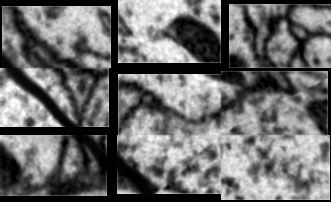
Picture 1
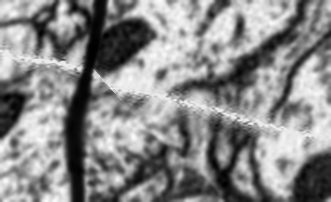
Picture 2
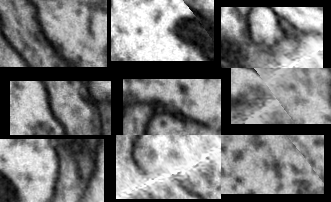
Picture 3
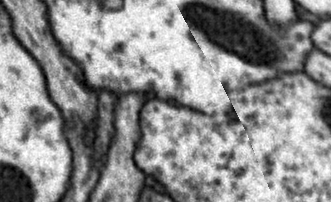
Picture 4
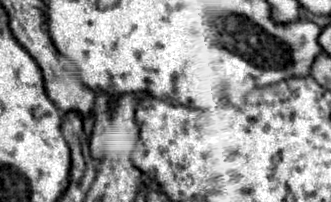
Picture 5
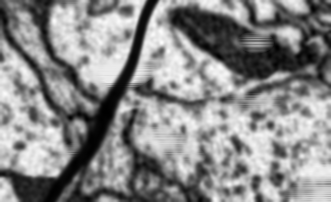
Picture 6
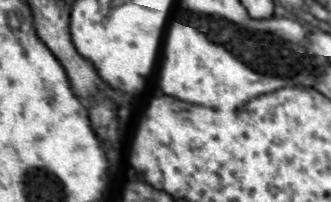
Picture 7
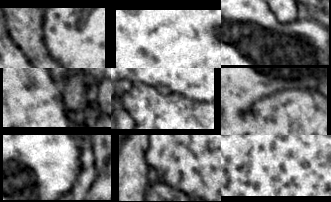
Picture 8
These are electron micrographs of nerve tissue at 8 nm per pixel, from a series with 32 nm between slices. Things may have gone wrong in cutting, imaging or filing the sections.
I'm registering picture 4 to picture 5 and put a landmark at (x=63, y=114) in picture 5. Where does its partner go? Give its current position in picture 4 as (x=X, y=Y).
(x=66, y=117)

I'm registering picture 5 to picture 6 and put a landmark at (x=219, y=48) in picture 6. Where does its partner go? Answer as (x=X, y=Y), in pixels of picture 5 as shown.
(x=239, y=44)

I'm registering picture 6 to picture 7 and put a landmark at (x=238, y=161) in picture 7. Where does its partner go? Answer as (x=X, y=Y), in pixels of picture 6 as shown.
(x=245, y=150)

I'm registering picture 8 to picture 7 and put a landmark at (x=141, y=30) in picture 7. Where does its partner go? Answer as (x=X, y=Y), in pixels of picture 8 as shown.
(x=122, y=33)

